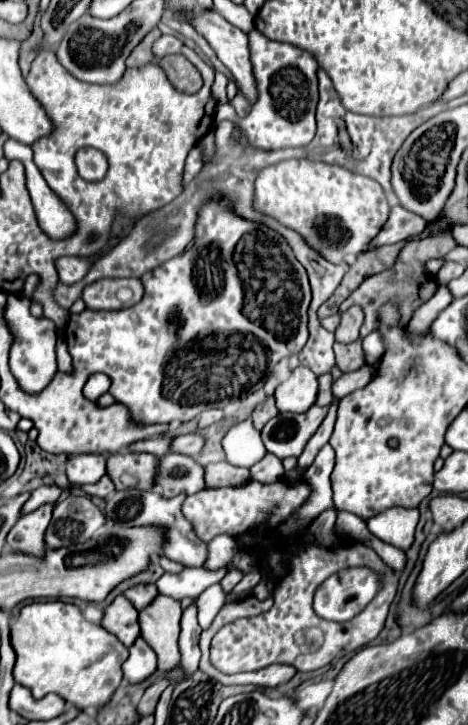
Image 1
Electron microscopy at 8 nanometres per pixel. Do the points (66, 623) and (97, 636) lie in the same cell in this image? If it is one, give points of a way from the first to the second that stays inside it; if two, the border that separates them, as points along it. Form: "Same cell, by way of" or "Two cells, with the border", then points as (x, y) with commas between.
Same cell, by way of (79, 637)

